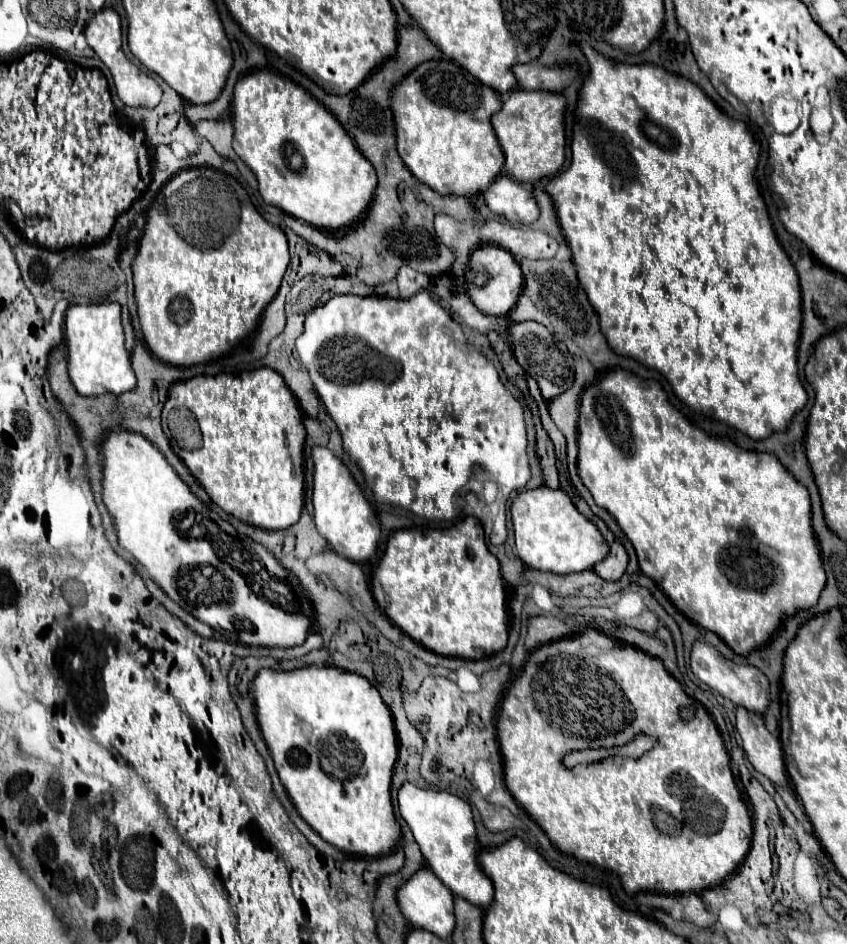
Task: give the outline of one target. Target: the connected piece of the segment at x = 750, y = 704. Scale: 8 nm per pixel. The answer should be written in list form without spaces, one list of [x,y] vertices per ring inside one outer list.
[[[697,640],[691,650],[691,670],[701,682],[705,682],[709,688],[717,690],[721,696],[729,698],[735,706],[743,706],[757,714],[763,714],[767,710],[767,704],[769,704],[767,684],[763,682],[763,674],[759,668],[755,668],[751,664],[735,664],[733,660],[727,660],[713,644],[709,644],[705,640]]]

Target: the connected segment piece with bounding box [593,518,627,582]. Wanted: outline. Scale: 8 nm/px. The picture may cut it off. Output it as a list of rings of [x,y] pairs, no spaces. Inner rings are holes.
[[[593,518],[593,522],[595,522],[595,526],[599,528],[599,532],[603,534],[603,538],[609,544],[607,558],[603,558],[601,562],[597,562],[593,566],[593,572],[601,580],[605,580],[605,582],[617,582],[625,574],[625,570],[627,570],[627,552],[621,546],[621,542],[609,532],[609,528],[605,526],[605,522],[601,522],[599,518]]]

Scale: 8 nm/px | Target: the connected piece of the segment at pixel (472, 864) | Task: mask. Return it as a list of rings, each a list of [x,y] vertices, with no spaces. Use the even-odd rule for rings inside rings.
[[[407,782],[399,788],[399,812],[411,828],[425,864],[437,874],[437,878],[455,896],[461,896],[479,908],[487,908],[493,900],[493,884],[477,864],[477,836],[471,806],[445,790],[423,790]]]

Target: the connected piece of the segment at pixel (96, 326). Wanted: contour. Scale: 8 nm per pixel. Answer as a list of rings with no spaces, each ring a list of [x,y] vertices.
[[[89,304],[69,306],[65,314],[65,340],[69,378],[81,396],[97,396],[105,392],[123,394],[135,388],[135,376],[125,350],[121,306],[119,304]]]

